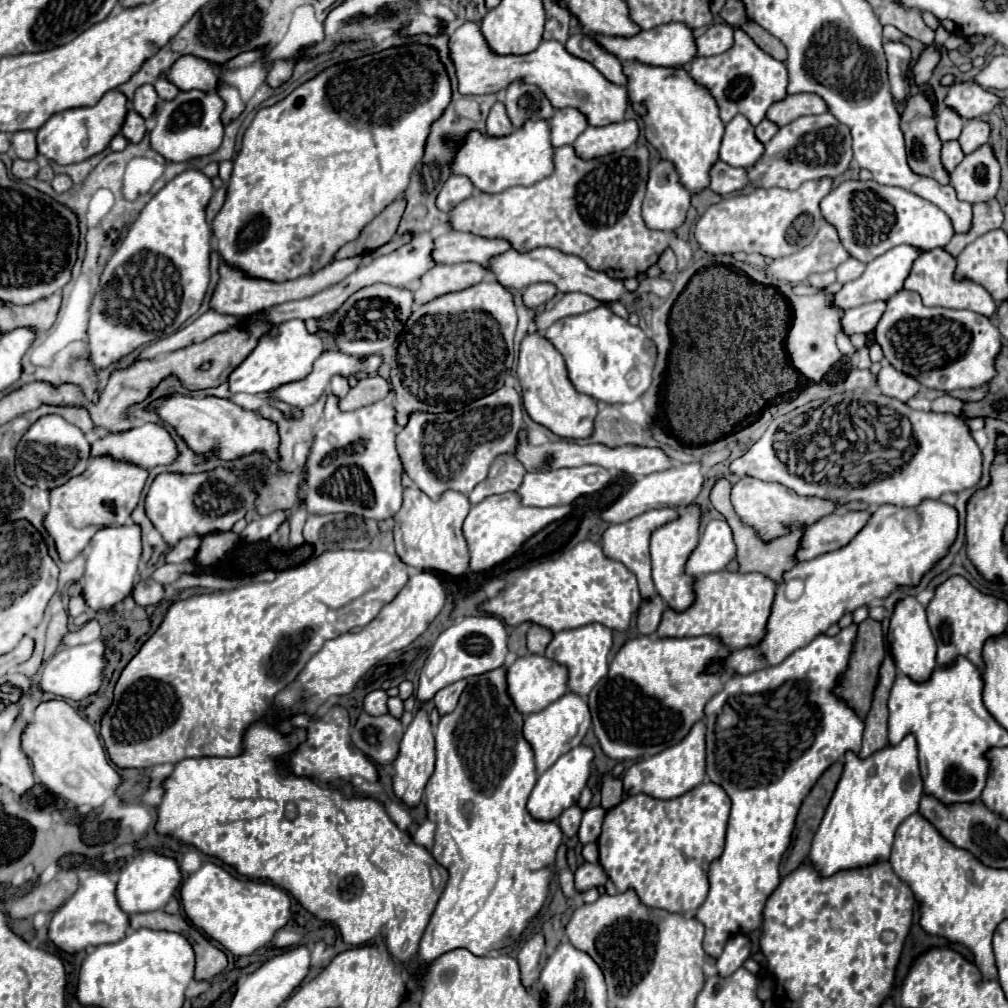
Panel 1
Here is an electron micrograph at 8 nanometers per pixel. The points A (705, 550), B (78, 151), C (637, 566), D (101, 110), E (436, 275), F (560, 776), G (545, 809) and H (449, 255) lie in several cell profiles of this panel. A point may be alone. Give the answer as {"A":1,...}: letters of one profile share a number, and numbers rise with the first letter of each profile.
{"A":1,"B":2,"C":3,"D":2,"E":4,"F":5,"G":5,"H":6}

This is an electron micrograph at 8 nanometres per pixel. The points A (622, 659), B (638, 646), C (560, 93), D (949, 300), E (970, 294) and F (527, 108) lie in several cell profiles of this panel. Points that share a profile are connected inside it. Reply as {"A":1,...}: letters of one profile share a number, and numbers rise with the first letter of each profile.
{"A":1,"B":1,"C":2,"D":3,"E":3,"F":4}

